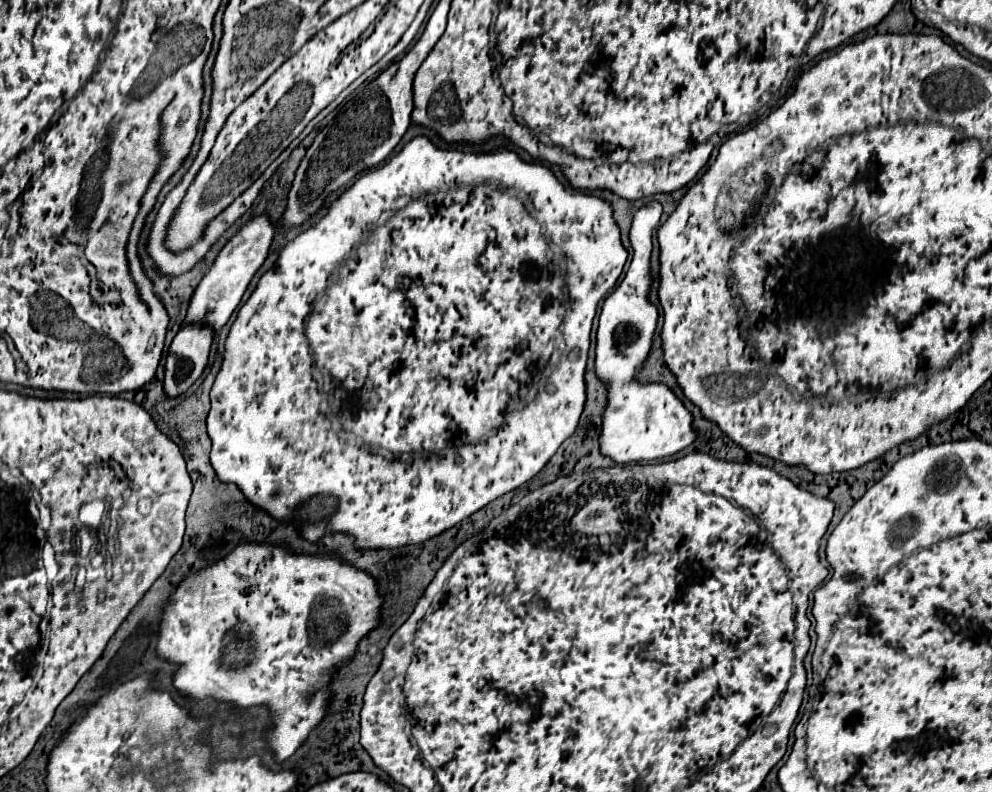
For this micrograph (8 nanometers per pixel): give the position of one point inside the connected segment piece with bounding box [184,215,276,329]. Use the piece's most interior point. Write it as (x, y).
(220, 292)

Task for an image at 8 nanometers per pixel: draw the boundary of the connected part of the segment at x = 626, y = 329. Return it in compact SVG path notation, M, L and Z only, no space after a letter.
M658 201L646 203L634 215L630 227L630 243L634 249L630 269L618 289L608 295L600 313L600 327L596 337L596 373L608 385L608 407L604 411L600 451L618 463L670 457L688 447L696 437L692 429L692 415L666 385L634 383L634 373L640 369L650 351L652 333L658 323L658 309L648 301L648 291L652 285L650 235L658 227L660 217L662 205Z

